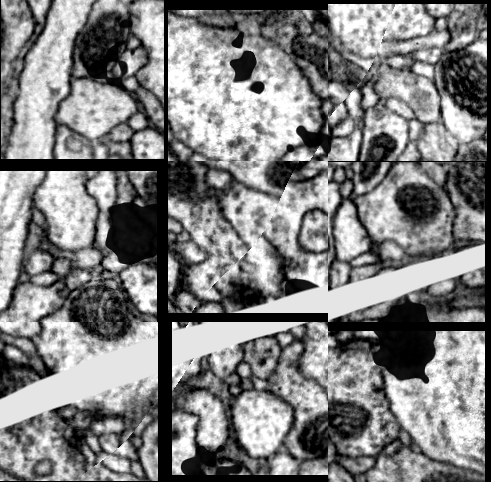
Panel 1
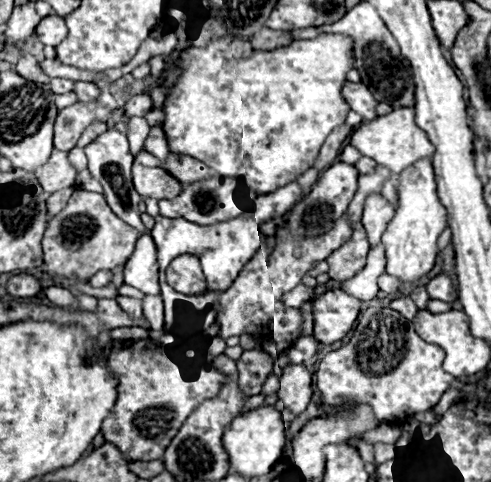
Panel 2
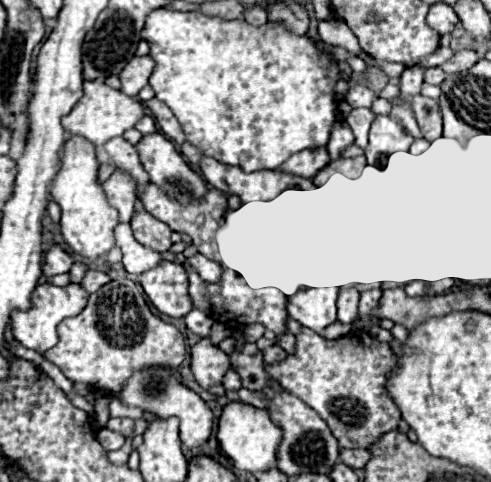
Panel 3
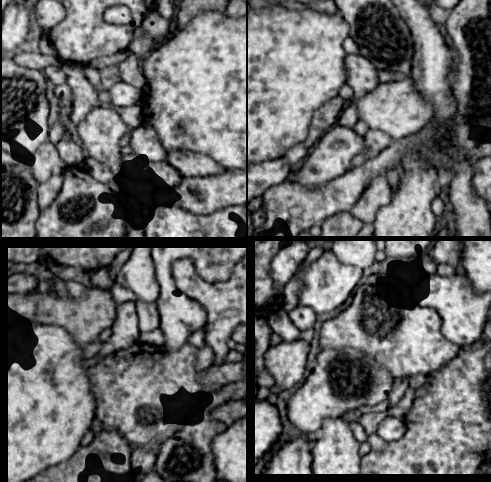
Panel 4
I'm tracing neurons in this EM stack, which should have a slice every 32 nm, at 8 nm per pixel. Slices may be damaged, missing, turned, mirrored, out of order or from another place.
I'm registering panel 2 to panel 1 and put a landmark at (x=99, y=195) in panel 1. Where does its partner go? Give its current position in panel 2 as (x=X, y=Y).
(x=381, y=218)

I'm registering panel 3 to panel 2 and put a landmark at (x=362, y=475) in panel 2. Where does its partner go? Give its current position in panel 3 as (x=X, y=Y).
(x=141, y=447)

